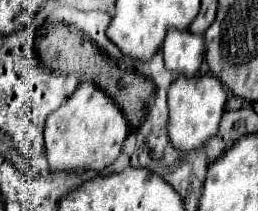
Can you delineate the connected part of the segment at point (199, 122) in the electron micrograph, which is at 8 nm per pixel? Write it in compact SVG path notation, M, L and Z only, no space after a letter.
M211 75L177 77L169 89L169 141L179 151L193 151L205 145L219 131L225 109L225 89L221 81Z

